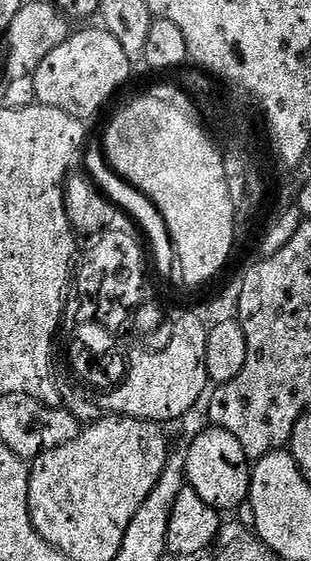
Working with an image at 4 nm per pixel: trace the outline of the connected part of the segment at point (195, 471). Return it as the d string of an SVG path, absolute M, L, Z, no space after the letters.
M209 426L207 430L189 445L184 455L187 486L215 511L227 513L235 507L243 508L252 480L248 454L242 449L242 445L238 445L238 437L234 437L234 433L226 433L226 429L214 426Z

